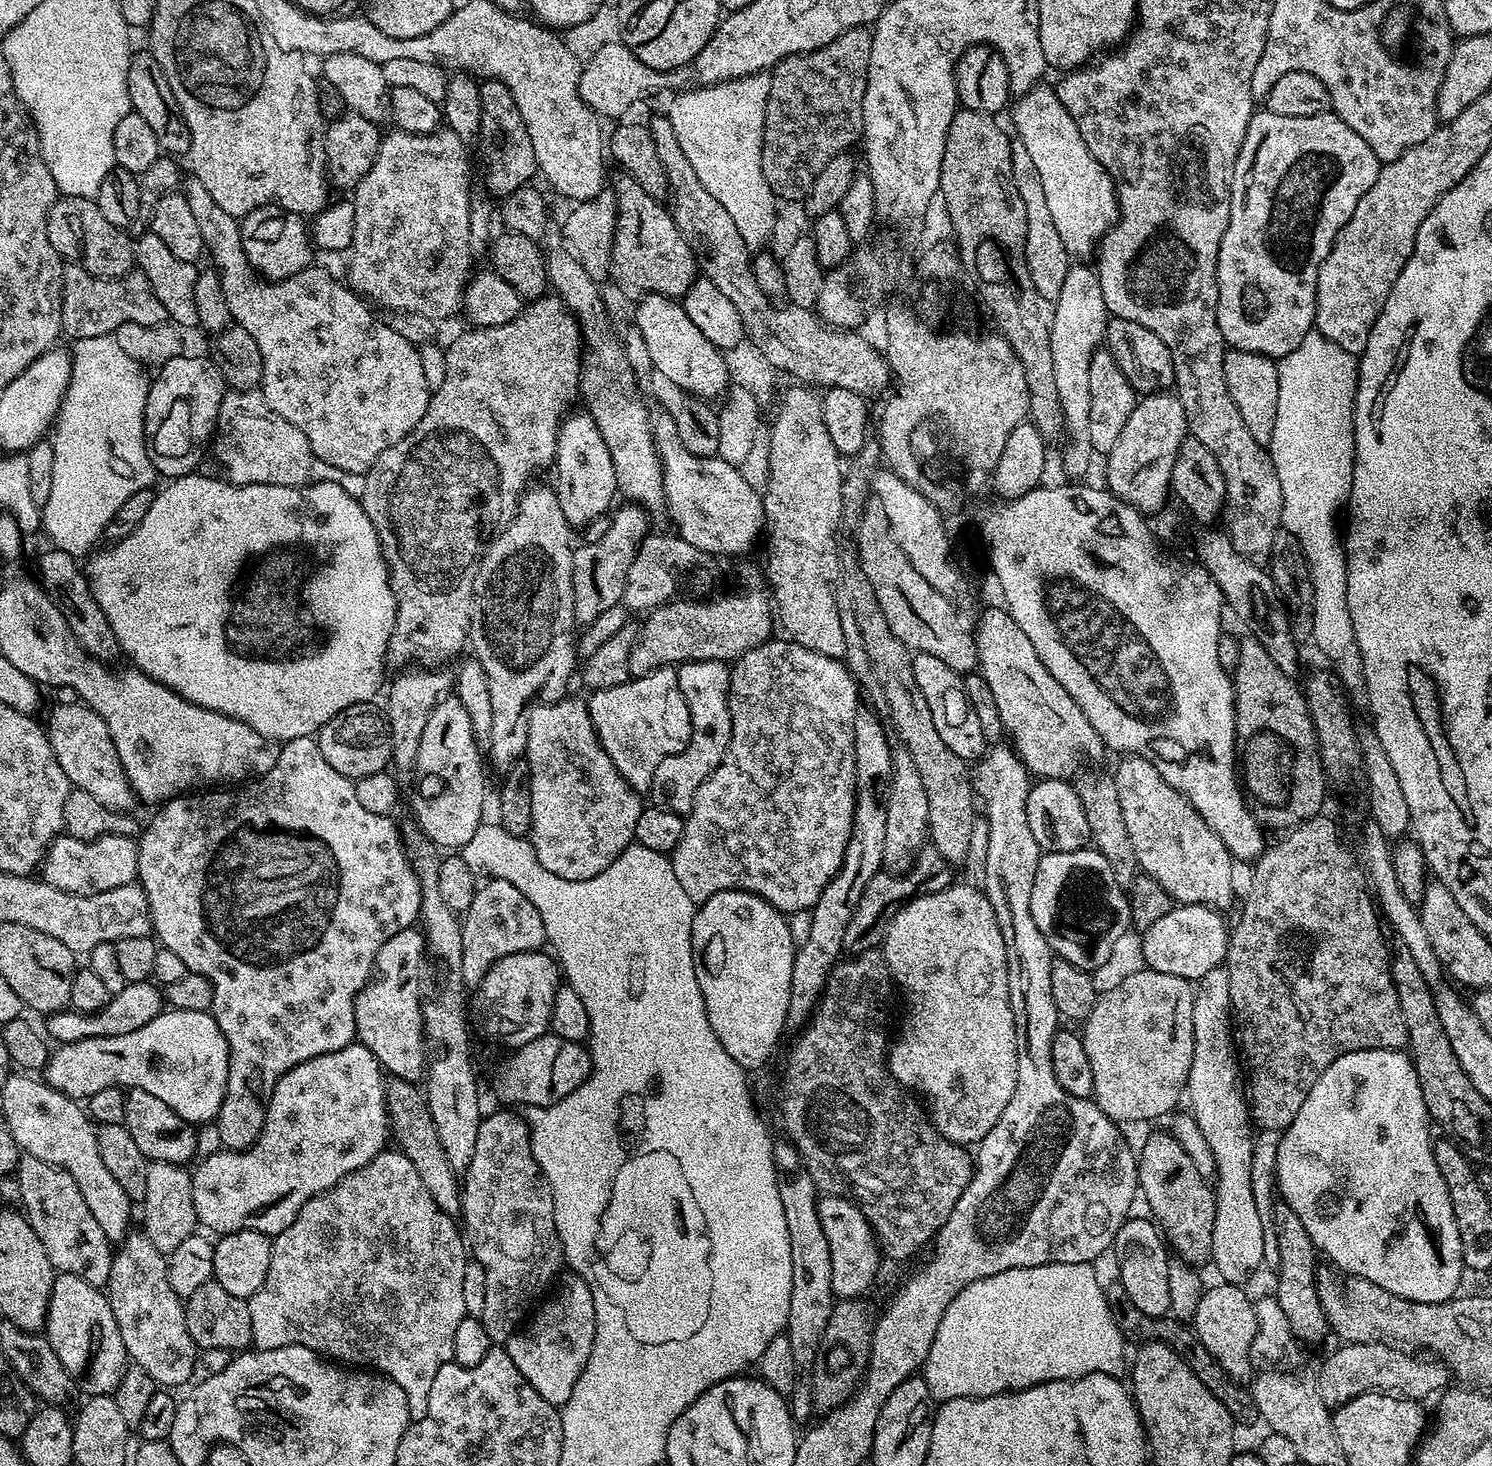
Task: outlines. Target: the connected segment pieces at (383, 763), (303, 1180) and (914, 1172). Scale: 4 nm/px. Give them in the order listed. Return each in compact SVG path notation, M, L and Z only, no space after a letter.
M375 703L355 704L342 710L330 722L326 722L318 733L318 743L322 750L322 758L338 770L338 774L355 782L366 774L378 774L392 764L390 750L390 730L388 717L383 711L376 709Z
M359 1042L347 1044L342 1050L334 1050L330 1054L322 1054L318 1058L310 1058L306 1062L294 1066L286 1074L282 1074L282 1078L272 1091L262 1130L252 1145L243 1148L240 1152L221 1150L210 1154L208 1157L201 1159L197 1163L197 1168L194 1168L192 1172L192 1193L194 1194L194 1214L199 1227L201 1229L209 1228L210 1231L216 1232L215 1234L250 1230L251 1232L260 1232L269 1238L274 1238L279 1232L286 1230L286 1226L290 1226L290 1222L294 1222L294 1218L298 1218L298 1210L302 1210L302 1206L306 1206L306 1202L310 1198L314 1198L319 1192L330 1190L354 1170L362 1170L362 1166L369 1164L379 1152L385 1151L387 1144L384 1143L390 1140L388 1107L384 1097L385 1087L386 1076L380 1067L378 1058L374 1058L374 1054L370 1054L370 1050L366 1050L366 1046Z
M871 948L865 952L855 953L851 958L841 959L837 963L828 975L828 981L823 994L820 995L820 1002L812 1019L797 1035L801 1036L797 1038L796 1045L788 1052L788 1061L784 1064L784 1077L780 1080L780 1120L784 1123L785 1134L788 1135L785 1137L800 1151L800 1157L804 1159L806 1170L810 1174L810 1178L814 1178L817 1189L821 1193L840 1196L852 1204L856 1204L858 1210L862 1210L862 1214L870 1222L872 1231L876 1234L876 1240L880 1243L881 1253L887 1259L889 1256L892 1260L908 1260L924 1243L925 1247L940 1231L946 1218L950 1218L950 1210L954 1210L958 1198L962 1198L962 1190L966 1190L972 1177L974 1156L965 1145L955 1144L939 1135L935 1126L932 1125L929 1113L922 1107L921 1101L911 1091L901 1086L890 1074L887 1057L890 1036L884 1033L884 1028L880 1025L880 1015L887 1010L888 999L891 998L892 992L894 996L892 976L888 973L886 958L880 948Z

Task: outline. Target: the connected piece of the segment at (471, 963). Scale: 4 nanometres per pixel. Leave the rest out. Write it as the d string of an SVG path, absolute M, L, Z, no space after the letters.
M495 878L484 883L477 887L474 902L470 902L470 910L463 913L460 926L460 933L462 934L462 978L464 984L468 986L480 985L482 978L490 970L490 966L494 966L494 962L498 962L510 954L539 952L546 944L546 930L542 926L542 914L538 914L538 910L534 910L530 898L526 898L526 894L522 894L522 890L510 886L510 882Z

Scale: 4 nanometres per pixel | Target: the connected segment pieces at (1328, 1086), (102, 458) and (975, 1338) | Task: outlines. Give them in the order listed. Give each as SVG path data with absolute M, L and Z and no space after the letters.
M1371 1048L1347 1052L1345 1056L1326 1066L1318 1082L1314 1082L1310 1094L1306 1094L1298 1114L1294 1114L1294 1122L1290 1122L1290 1126L1279 1137L1280 1145L1276 1148L1276 1184L1280 1187L1279 1199L1286 1201L1290 1210L1294 1210L1298 1218L1302 1218L1302 1226L1306 1226L1306 1234L1310 1234L1317 1253L1321 1257L1329 1256L1341 1273L1344 1271L1348 1276L1374 1282L1374 1286L1382 1286L1382 1290L1390 1290L1390 1294L1398 1294L1414 1302L1446 1302L1457 1295L1456 1287L1460 1284L1460 1275L1465 1275L1466 1269L1462 1258L1462 1238L1454 1222L1454 1210L1450 1206L1446 1182L1442 1182L1442 1174L1434 1162L1434 1136L1428 1133L1428 1124L1430 1125L1428 1107L1422 1098L1422 1086L1418 1082L1416 1067L1403 1051Z
M115 335L75 341L70 355L72 377L50 437L54 450L54 479L50 502L46 502L42 516L44 528L52 539L51 547L84 558L89 555L88 550L102 540L104 527L115 521L118 510L122 510L122 502L126 502L130 494L138 494L138 490L152 488L152 479L157 479L158 473L150 462L148 443L144 437L144 411L150 383L149 373L144 373L147 372L145 365L130 358L130 354L118 346Z
M1043 1264L1029 1268L1002 1270L998 1274L990 1274L981 1280L970 1282L970 1286L963 1288L950 1302L950 1306L946 1306L946 1314L942 1314L942 1322L938 1322L934 1342L930 1346L930 1354L924 1360L922 1379L926 1382L930 1394L937 1402L943 1402L963 1396L1000 1396L1003 1392L1032 1388L1035 1384L1045 1384L1051 1380L1073 1380L1095 1372L1123 1377L1126 1372L1126 1356L1124 1360L1126 1341L1112 1317L1106 1288L1100 1285L1094 1269L1092 1264Z

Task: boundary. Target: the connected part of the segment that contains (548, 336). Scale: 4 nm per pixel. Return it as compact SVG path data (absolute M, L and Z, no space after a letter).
M555 294L539 296L537 300L525 303L520 313L510 322L502 326L467 329L452 345L446 348L446 382L434 393L431 393L426 406L426 414L422 414L422 422L402 438L402 442L394 442L374 462L374 466L364 476L364 492L358 497L364 505L366 514L374 526L380 539L380 547L384 550L384 561L388 563L388 581L392 583L392 593L396 599L396 621L392 637L388 643L387 663L404 664L400 666L444 666L447 660L455 661L470 640L472 631L472 583L480 569L480 560L484 556L486 542L501 528L510 523L516 516L520 506L520 498L529 487L532 472L539 468L553 467L556 459L556 443L560 433L560 425L569 415L568 407L572 399L580 396L580 370L582 367L582 329L576 315Z

